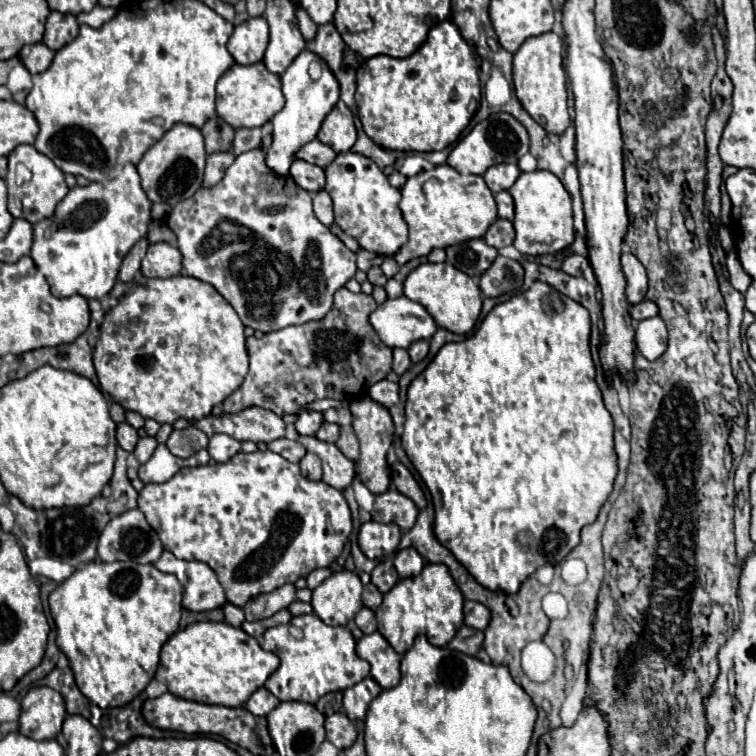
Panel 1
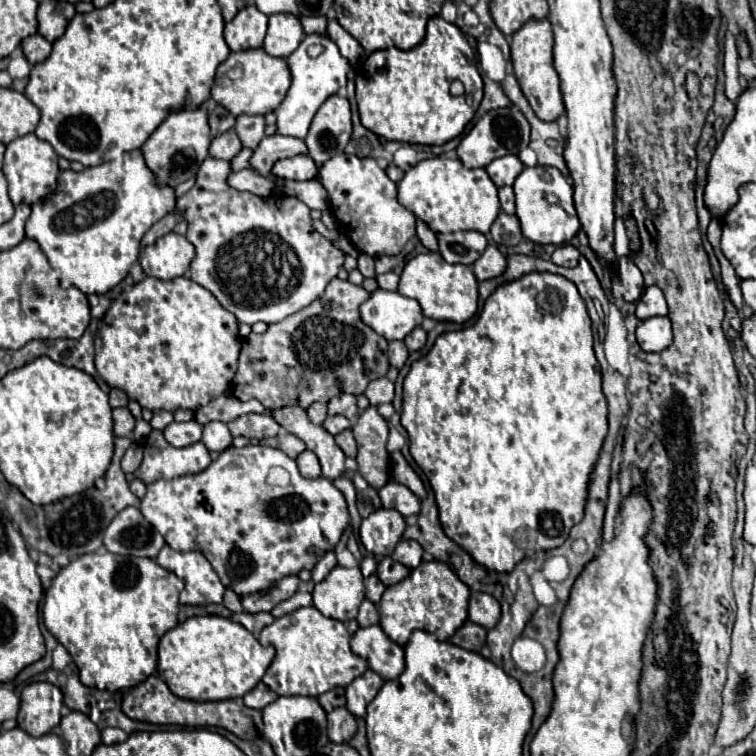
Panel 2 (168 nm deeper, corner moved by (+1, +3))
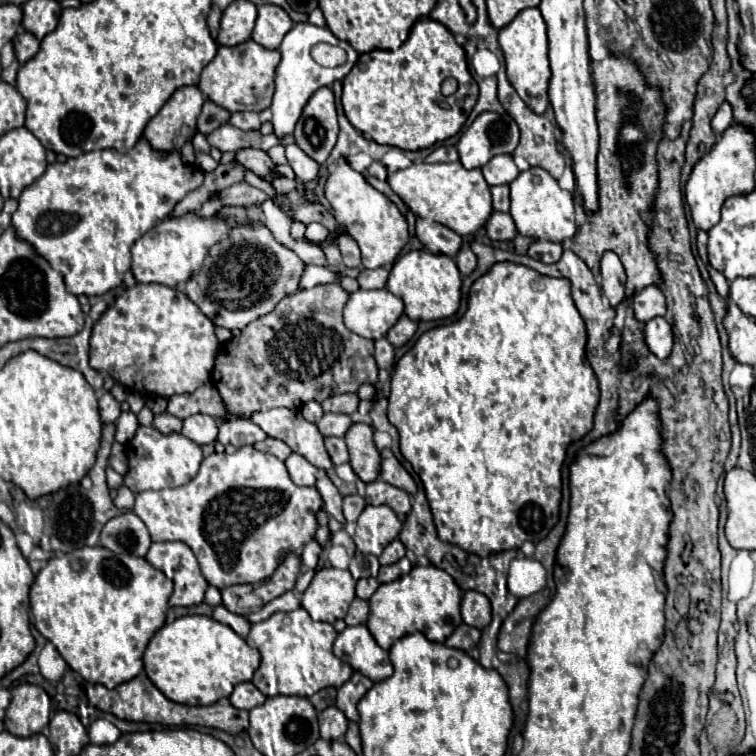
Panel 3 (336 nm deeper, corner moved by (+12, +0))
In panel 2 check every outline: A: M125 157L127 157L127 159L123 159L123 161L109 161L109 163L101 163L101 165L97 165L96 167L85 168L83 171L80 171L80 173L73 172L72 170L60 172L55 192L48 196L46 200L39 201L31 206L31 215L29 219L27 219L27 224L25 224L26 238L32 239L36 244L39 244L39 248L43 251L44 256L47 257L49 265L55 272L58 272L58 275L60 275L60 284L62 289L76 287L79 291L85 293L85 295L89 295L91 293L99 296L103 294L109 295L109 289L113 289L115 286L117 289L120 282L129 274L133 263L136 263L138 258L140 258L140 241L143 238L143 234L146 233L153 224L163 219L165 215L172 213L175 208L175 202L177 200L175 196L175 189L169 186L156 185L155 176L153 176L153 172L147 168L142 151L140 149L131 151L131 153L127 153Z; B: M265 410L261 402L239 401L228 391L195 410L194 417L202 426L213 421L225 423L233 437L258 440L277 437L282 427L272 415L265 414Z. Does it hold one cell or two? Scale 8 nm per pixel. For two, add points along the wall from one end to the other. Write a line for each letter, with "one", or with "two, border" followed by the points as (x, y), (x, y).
A: one
B: two, border (264, 414), (251, 411), (240, 414), (226, 424)

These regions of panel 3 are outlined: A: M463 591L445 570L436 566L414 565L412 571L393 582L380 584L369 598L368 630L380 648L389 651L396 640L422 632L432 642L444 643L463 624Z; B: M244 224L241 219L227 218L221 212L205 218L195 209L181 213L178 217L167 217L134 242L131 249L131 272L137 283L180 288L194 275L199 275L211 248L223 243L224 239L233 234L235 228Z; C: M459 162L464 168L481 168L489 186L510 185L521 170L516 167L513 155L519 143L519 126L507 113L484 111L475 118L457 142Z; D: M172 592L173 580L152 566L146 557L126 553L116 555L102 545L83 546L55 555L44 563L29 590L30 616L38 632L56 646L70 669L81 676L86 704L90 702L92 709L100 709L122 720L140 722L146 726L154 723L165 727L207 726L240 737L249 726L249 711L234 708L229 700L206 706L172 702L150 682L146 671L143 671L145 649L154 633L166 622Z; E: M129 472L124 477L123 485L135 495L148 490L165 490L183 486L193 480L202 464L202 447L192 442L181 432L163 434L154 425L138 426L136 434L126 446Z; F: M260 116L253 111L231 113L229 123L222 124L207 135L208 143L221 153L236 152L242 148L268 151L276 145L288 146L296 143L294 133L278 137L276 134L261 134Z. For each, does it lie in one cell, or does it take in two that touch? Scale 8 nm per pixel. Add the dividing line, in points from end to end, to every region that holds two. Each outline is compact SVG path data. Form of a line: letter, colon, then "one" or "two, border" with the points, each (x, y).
A: one
B: one
C: two, border (512, 155), (509, 153), (497, 153), (480, 167)
D: two, border (142, 671), (113, 688), (105, 687), (101, 683), (82, 682)
E: one
F: two, border (228, 123), (244, 130), (257, 129), (259, 131)

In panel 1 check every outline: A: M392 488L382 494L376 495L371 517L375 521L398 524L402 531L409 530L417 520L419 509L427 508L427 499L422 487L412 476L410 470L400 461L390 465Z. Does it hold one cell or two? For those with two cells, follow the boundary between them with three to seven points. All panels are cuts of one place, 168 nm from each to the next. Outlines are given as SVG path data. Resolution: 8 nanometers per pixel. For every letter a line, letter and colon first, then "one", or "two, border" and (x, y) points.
A: two, border (392, 488), (394, 487), (406, 495), (419, 508)

